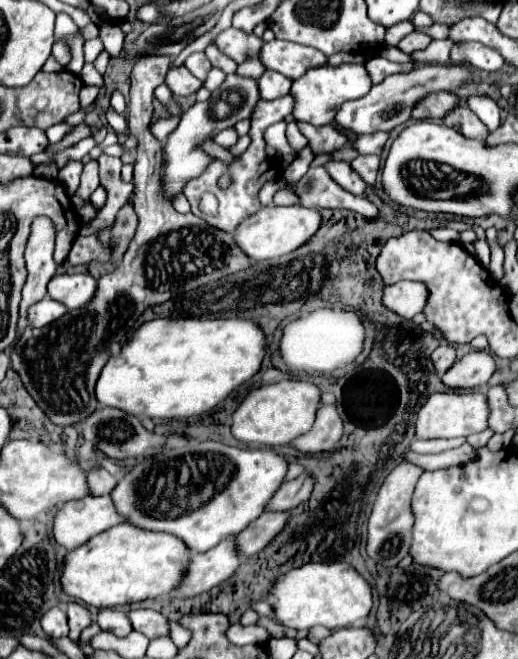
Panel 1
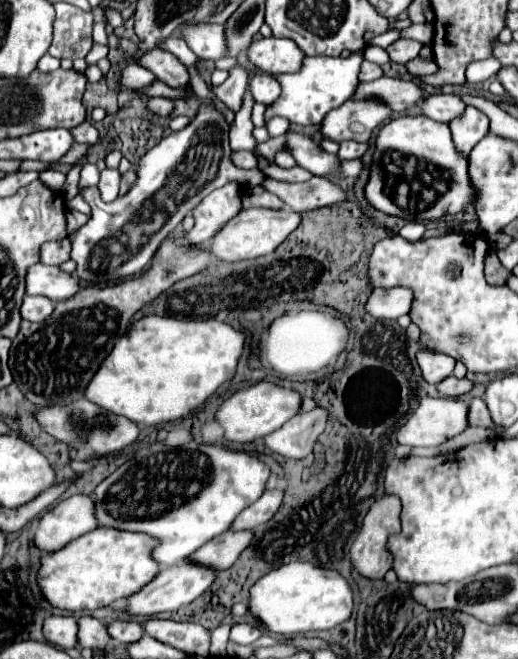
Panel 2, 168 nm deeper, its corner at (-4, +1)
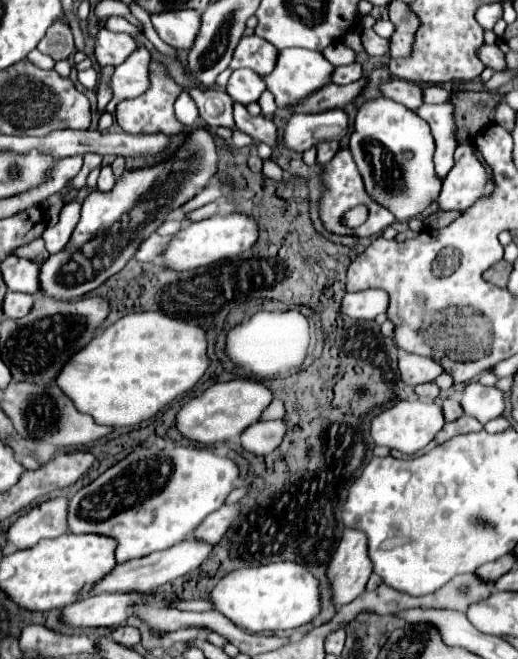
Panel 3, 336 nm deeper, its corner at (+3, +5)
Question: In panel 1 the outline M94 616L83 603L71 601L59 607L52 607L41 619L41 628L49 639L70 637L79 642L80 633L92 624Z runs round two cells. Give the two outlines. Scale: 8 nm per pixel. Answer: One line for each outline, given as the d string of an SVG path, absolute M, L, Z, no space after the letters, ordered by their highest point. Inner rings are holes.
M71 601L63 607L67 615L70 640L77 643L79 642L80 633L92 624L94 616L91 615L83 603Z
M52 607L41 619L41 628L49 639L69 636L69 625L64 607Z

